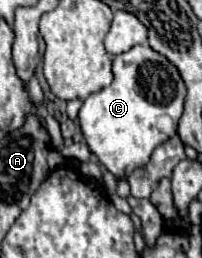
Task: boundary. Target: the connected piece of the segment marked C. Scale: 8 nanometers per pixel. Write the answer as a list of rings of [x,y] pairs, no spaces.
[[[149,44],[147,46],[133,46],[129,52],[115,56],[113,60],[113,82],[111,86],[103,88],[101,92],[91,94],[81,110],[79,110],[79,124],[85,136],[87,146],[99,158],[99,162],[119,180],[127,178],[135,168],[147,164],[151,152],[161,142],[169,140],[177,132],[177,120],[183,112],[185,100],[185,86],[177,72],[177,68],[161,54],[157,54]]]

